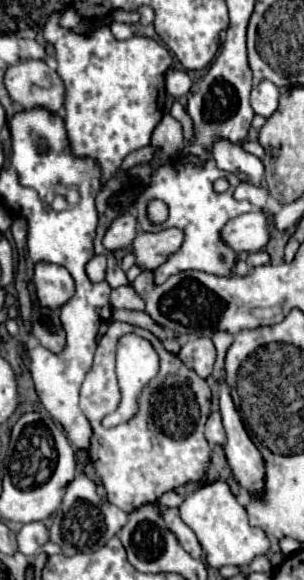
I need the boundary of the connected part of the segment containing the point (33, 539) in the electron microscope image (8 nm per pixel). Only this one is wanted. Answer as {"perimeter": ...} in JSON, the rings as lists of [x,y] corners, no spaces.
{"perimeter":[[[30,522],[24,524],[22,530],[18,532],[18,550],[24,556],[34,556],[36,552],[40,552],[40,548],[48,542],[48,530],[42,522]]]}

